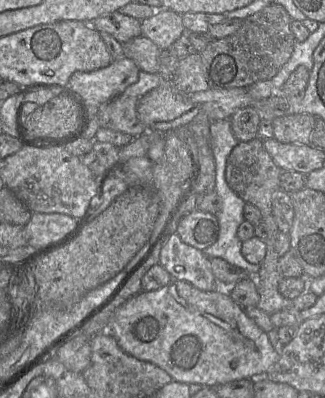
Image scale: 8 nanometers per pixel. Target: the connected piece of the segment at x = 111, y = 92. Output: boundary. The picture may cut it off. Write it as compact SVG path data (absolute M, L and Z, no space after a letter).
M127 56L113 60L107 67L91 72L75 72L69 79L68 88L75 93L90 110L90 119L125 89L136 83L140 69Z

